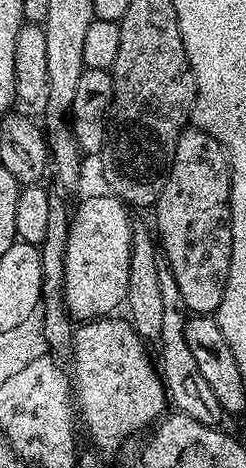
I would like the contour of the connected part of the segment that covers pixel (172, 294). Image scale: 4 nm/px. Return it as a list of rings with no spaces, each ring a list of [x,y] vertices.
[[[160,265],[159,275],[161,276],[161,301],[162,315],[161,336],[157,343],[160,354],[157,354],[163,360],[161,362],[161,377],[167,392],[170,405],[176,411],[193,420],[197,424],[218,427],[221,420],[224,421],[225,415],[218,402],[213,388],[209,388],[209,383],[205,381],[205,376],[197,369],[197,359],[193,356],[193,351],[189,349],[189,343],[185,341],[185,328],[189,311],[185,304],[185,299],[181,297],[181,292],[177,288],[177,280],[173,280],[173,272],[166,265]]]

